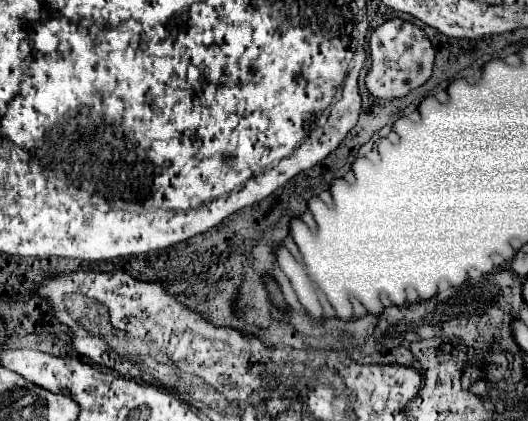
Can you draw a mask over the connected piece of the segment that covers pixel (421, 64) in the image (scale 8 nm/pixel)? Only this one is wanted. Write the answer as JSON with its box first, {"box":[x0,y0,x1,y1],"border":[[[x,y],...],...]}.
{"box":[365,19,435,99],"border":[[[403,19],[385,21],[381,27],[373,31],[369,51],[371,51],[371,69],[367,73],[365,83],[369,93],[379,99],[405,97],[409,91],[421,87],[431,77],[435,51],[419,25],[407,23]]]}

